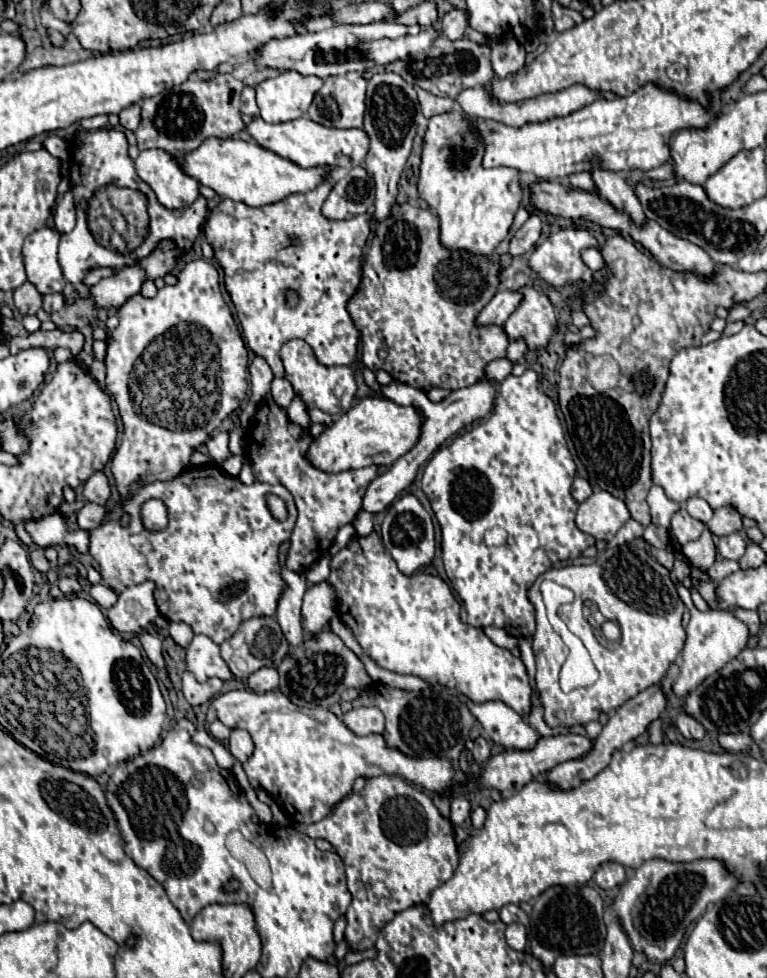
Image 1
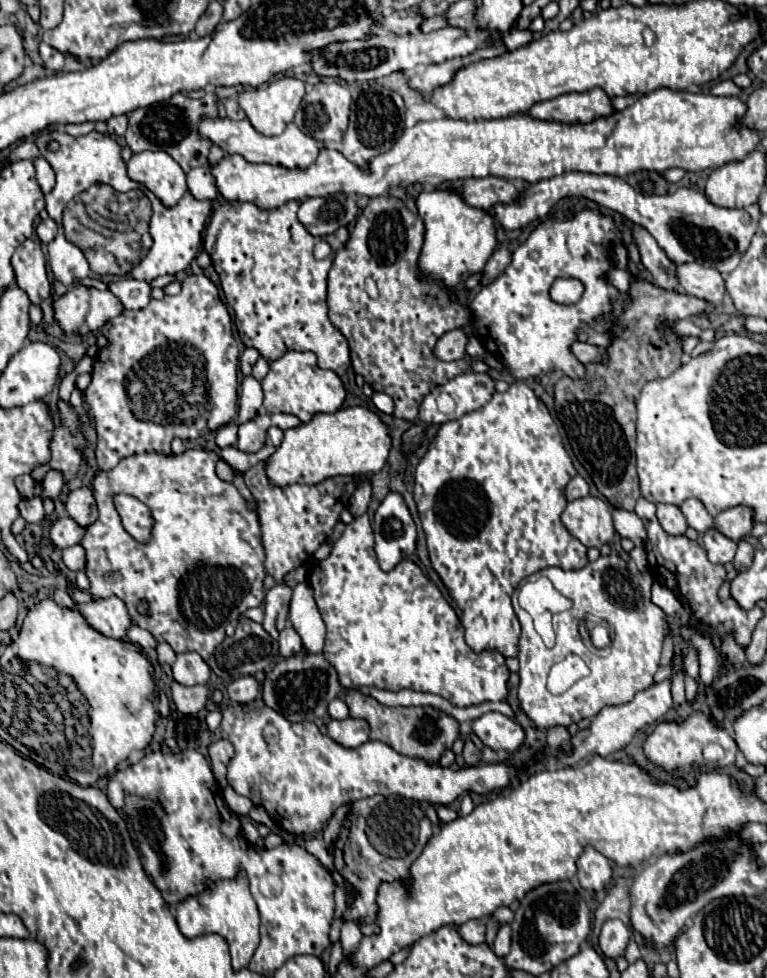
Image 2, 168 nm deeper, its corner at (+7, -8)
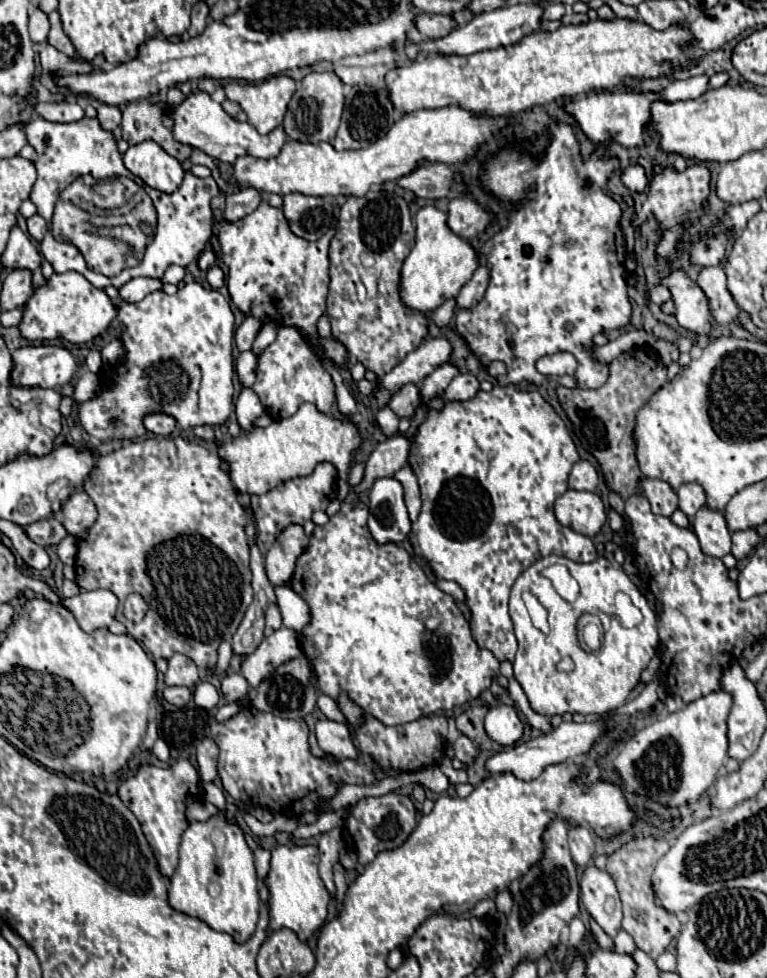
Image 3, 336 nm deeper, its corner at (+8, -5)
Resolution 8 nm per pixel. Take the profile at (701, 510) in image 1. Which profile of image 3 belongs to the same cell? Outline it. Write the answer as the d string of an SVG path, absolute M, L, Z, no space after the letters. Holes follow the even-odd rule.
M684 483L684 485L680 485L680 489L676 493L680 499L678 509L684 511L690 519L692 519L692 513L696 513L696 509L700 509L700 505L706 503L704 489L698 483Z

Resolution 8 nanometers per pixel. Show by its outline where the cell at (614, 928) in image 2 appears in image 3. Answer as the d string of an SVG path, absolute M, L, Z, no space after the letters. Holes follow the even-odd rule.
M596 865L584 867L580 879L580 901L590 917L610 935L616 937L622 923L622 905L612 875Z

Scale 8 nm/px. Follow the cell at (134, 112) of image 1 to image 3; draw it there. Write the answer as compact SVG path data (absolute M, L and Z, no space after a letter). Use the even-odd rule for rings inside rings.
M98 103L96 111L98 111L98 121L100 121L102 129L106 129L106 131L114 131L122 121L122 113L120 113L120 109L116 105Z

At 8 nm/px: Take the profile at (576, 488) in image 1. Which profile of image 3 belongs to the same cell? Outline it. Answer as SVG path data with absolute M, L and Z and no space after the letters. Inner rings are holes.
M580 459L570 471L568 487L578 489L578 491L594 491L596 485L598 485L598 473L596 473L594 465L590 461Z

